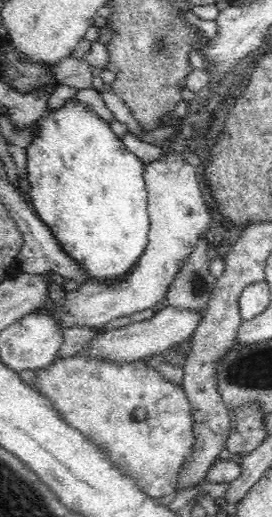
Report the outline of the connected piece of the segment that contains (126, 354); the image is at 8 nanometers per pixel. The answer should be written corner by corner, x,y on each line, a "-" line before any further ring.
171,306
158,310
153,317
140,322
129,323
124,327
98,332
92,338
90,347
84,350
84,355
109,362
143,361
149,356
159,356
169,348
184,349
192,338
193,332
203,318
203,312
191,309
177,309

